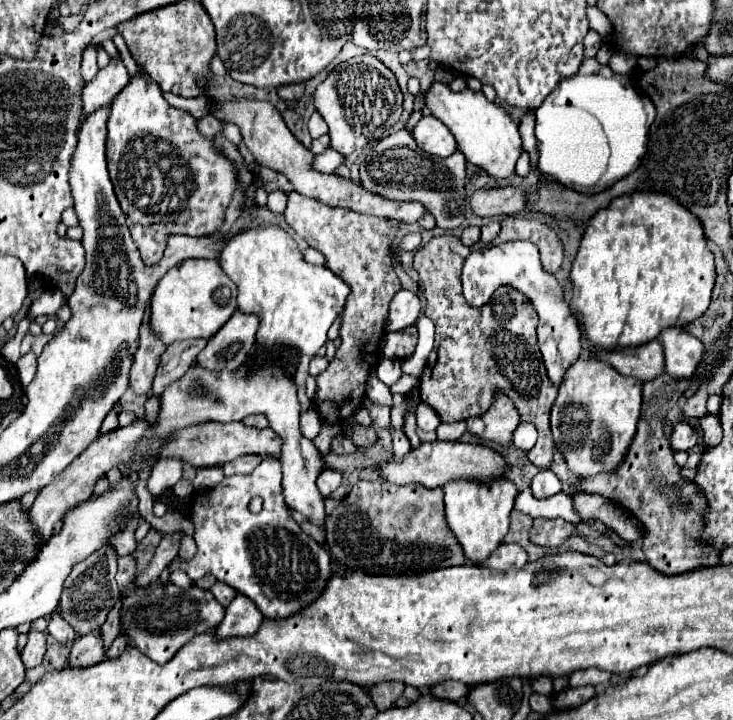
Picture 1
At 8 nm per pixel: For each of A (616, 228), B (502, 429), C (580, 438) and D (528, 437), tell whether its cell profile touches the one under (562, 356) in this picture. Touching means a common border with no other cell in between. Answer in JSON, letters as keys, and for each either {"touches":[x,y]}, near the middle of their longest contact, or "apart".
{"A":{"touches":[576,319]},"B":"apart","C":{"touches":[567,368]},"D":"apart"}

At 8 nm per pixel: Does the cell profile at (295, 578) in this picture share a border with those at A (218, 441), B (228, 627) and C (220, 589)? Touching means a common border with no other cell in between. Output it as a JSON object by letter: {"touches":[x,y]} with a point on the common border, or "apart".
{"A":{"touches":[271,457]},"B":{"touches":[251,600]},"C":{"touches":[228,585]}}

